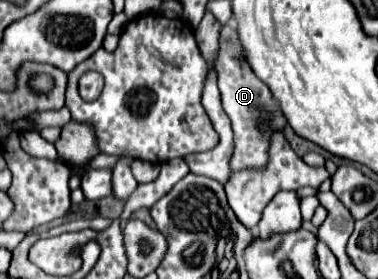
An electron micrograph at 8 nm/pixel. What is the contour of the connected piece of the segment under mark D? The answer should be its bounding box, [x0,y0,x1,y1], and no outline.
[213,25,285,169]

